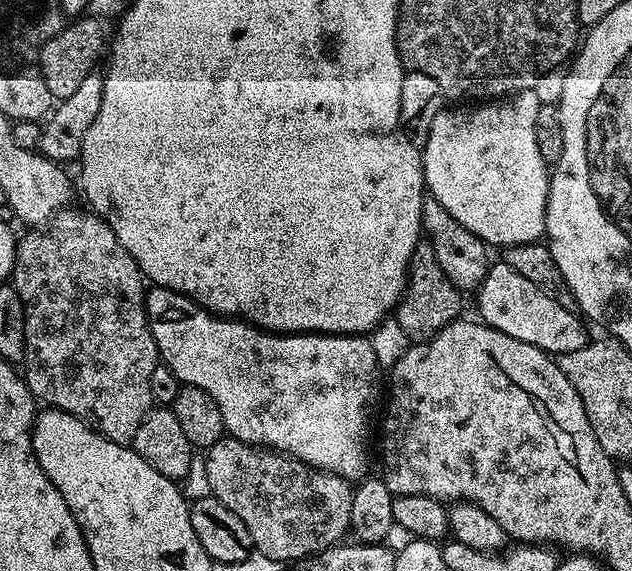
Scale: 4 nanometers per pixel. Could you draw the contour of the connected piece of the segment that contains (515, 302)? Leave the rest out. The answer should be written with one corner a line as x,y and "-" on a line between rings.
505,262
491,263
484,282
476,289
477,296
477,315
481,323
520,342
528,342
528,346
536,346
541,352
560,357
572,350
580,350
588,343
585,328
587,325
580,319
577,311
563,306
545,288
528,282
528,278
516,274
516,270
512,270
512,266

